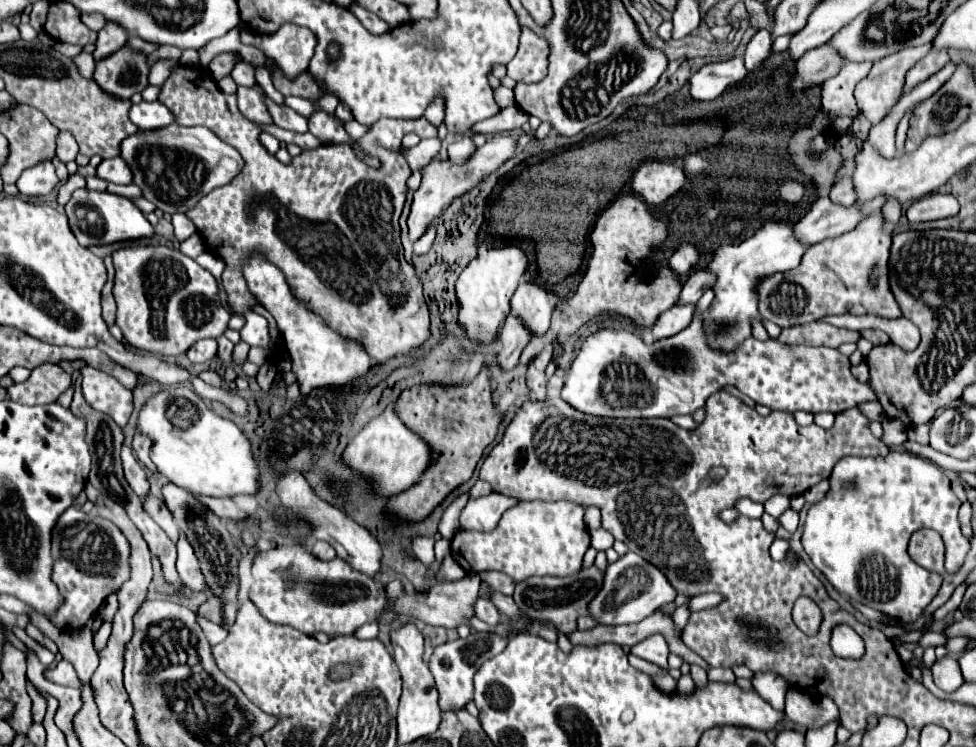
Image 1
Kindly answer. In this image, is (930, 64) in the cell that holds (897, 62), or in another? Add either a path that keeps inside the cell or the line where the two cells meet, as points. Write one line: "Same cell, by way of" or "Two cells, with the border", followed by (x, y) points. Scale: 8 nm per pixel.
Two cells, with the border (903, 94), (903, 86), (908, 71), (922, 57), (925, 57), (932, 48)

